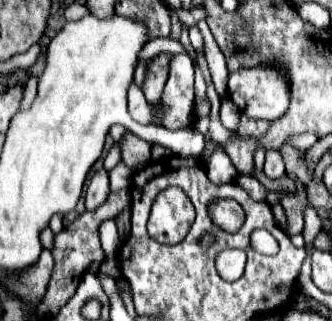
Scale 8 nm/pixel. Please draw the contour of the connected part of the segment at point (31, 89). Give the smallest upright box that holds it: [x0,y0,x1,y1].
[21,75,37,109]

